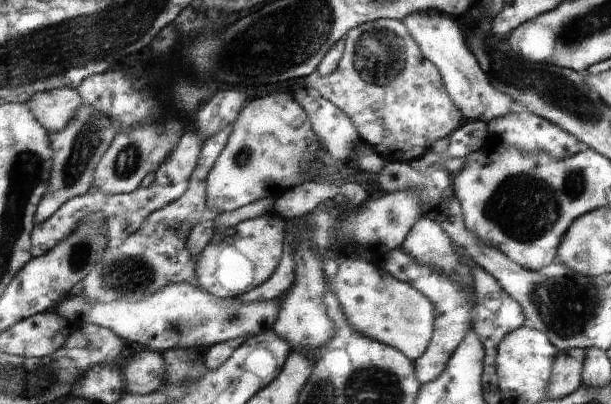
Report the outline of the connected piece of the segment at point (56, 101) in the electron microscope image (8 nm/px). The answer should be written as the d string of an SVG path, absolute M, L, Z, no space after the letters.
M69 87L41 91L29 101L30 111L49 133L64 131L82 104L77 88Z

